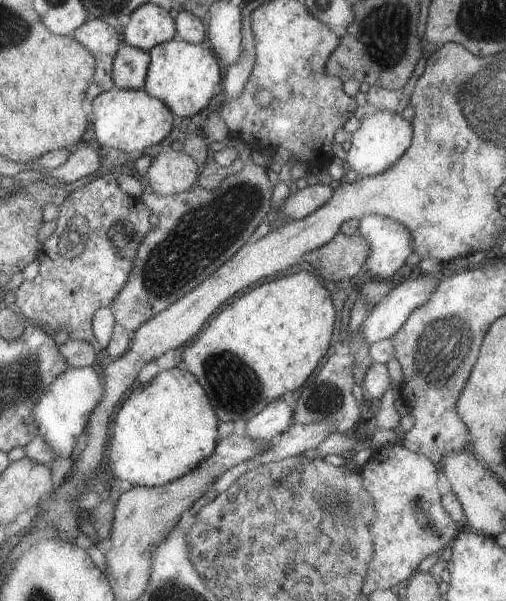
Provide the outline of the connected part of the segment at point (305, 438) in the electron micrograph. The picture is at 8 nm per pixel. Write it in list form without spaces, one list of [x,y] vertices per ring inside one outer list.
[[[328,422],[309,423],[308,425],[293,424],[293,426],[275,435],[269,445],[264,445],[261,452],[249,460],[236,464],[231,470],[226,470],[220,478],[214,480],[211,489],[222,493],[228,488],[235,476],[245,474],[258,466],[280,461],[287,457],[300,455],[303,450],[319,448],[324,438],[334,432],[334,428]]]

